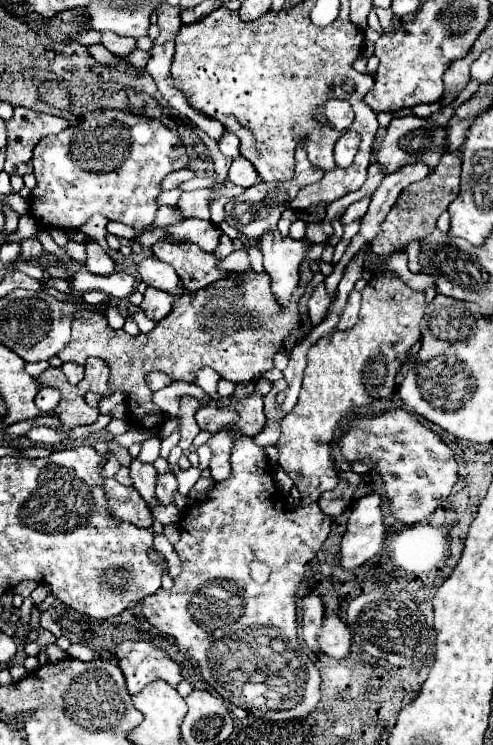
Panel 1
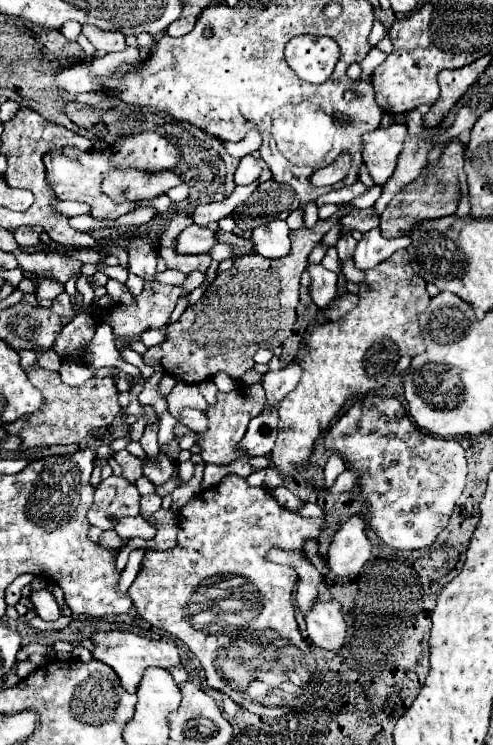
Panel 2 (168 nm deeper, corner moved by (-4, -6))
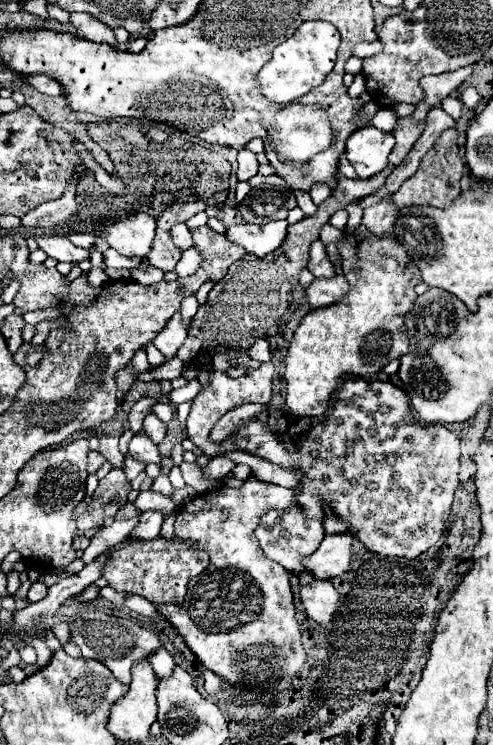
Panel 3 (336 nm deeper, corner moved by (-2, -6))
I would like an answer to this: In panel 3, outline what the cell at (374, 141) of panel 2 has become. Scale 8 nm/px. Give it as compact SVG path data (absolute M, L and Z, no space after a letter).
M363 126L347 140L347 160L359 178L369 178L387 166L387 156L395 146L395 136L375 126Z

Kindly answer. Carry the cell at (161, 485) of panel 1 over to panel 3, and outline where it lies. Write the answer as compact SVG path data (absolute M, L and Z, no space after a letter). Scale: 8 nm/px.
M139 432L133 436L133 440L129 442L129 456L133 456L135 460L143 462L143 464L159 464L161 456L159 456L159 448L157 444L153 444L145 432Z

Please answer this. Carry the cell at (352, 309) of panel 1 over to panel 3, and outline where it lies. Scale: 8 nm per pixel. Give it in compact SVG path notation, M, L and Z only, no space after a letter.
M335 276L331 280L319 278L319 280L311 282L309 292L307 292L307 300L315 310L319 310L319 308L327 308L327 306L343 300L347 290L349 290L349 284L347 284L345 276Z

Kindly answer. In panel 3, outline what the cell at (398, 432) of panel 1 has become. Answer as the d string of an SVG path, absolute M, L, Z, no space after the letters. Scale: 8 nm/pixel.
M363 378L345 380L339 388L339 400L335 402L331 416L327 416L325 422L315 424L303 440L293 444L293 450L285 448L283 440L261 420L249 420L237 430L237 436L241 450L261 456L273 464L297 466L303 470L305 478L297 488L293 506L287 512L269 510L255 530L265 556L287 568L291 574L301 574L303 558L317 550L317 536L323 536L323 504L353 526L355 536L367 546L367 550L381 556L417 558L427 552L447 528L449 512L441 512L441 508L451 508L453 494L459 488L459 438L443 426L417 424L413 420L407 394L391 382Z

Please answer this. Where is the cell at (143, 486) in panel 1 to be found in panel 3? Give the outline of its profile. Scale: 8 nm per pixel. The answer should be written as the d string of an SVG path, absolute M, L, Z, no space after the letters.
M101 438L99 440L101 446L99 446L99 452L113 464L113 468L121 468L123 462L125 462L125 456L119 452L119 440L117 438Z

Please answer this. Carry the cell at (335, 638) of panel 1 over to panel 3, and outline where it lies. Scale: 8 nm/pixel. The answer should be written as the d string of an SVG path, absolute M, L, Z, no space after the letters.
M315 580L309 586L301 586L301 602L307 610L307 616L319 626L327 626L337 612L339 594L329 580Z

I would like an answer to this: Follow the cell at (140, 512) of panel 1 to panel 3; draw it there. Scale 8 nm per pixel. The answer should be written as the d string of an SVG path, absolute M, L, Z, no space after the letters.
M113 468L103 480L99 480L99 486L93 494L93 502L89 508L77 518L77 526L81 532L101 528L103 520L109 516L115 516L117 510L127 504L127 494L131 492L131 482L125 478L123 470Z

